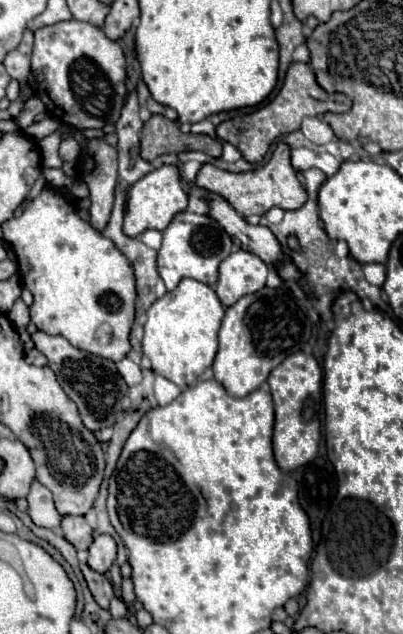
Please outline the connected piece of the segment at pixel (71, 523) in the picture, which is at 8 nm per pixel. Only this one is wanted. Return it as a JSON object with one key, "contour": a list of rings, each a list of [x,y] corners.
{"contour":[[[64,516],[62,518],[64,538],[74,544],[78,550],[88,550],[94,540],[94,528],[86,522],[84,516]]]}

